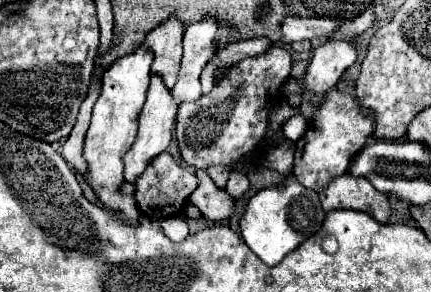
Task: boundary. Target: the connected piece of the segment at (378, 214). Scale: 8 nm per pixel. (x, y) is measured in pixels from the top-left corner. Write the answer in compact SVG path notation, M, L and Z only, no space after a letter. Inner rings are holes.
M343 174L341 178L333 178L327 184L327 188L323 188L319 192L319 196L321 196L321 204L323 204L325 212L329 212L329 210L359 210L359 212L373 216L377 222L383 222L383 224L389 218L387 194L379 192L371 182L367 182L367 178L353 178L351 174Z

